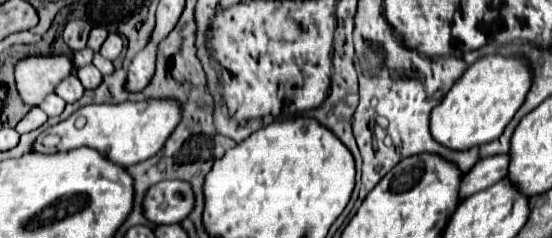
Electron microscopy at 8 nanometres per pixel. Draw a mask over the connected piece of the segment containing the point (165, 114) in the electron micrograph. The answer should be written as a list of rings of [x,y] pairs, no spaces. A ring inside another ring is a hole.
[[[150,98],[142,102],[120,102],[120,104],[90,104],[76,110],[70,118],[58,122],[56,126],[44,130],[32,150],[42,154],[66,152],[80,146],[96,148],[100,154],[112,162],[128,168],[142,160],[152,158],[164,142],[170,138],[172,130],[180,124],[182,108],[176,98]]]

